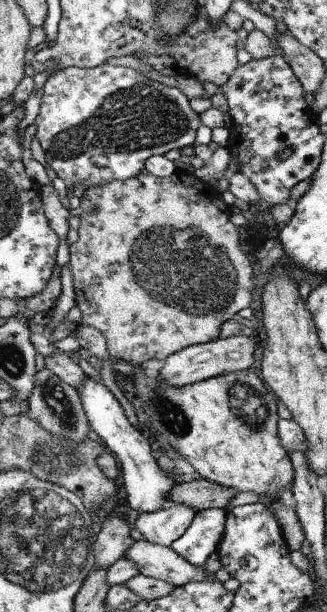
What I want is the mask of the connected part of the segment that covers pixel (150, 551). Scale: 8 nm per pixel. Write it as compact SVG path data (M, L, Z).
M145 540L135 541L123 557L132 560L141 575L167 581L176 587L204 583L211 576L203 567L190 563L173 548Z

